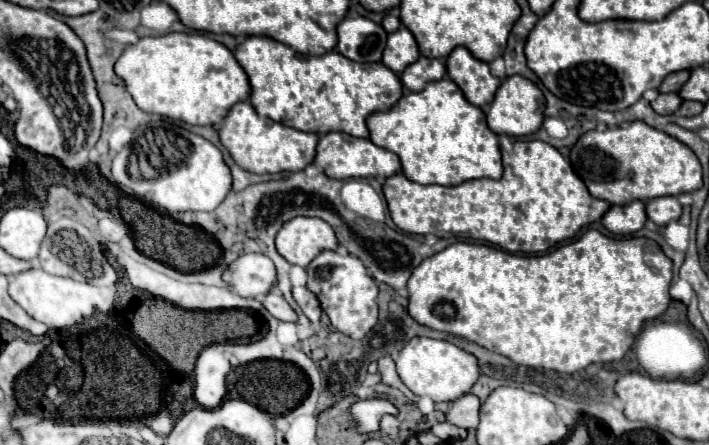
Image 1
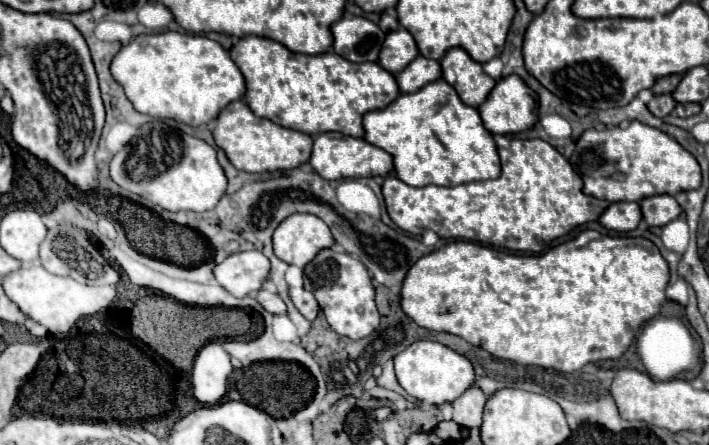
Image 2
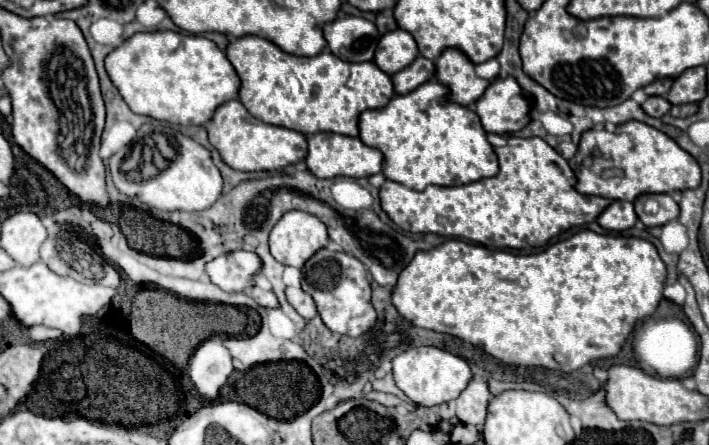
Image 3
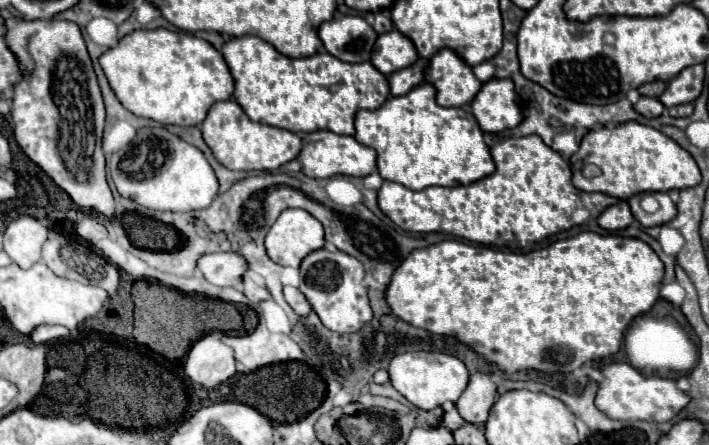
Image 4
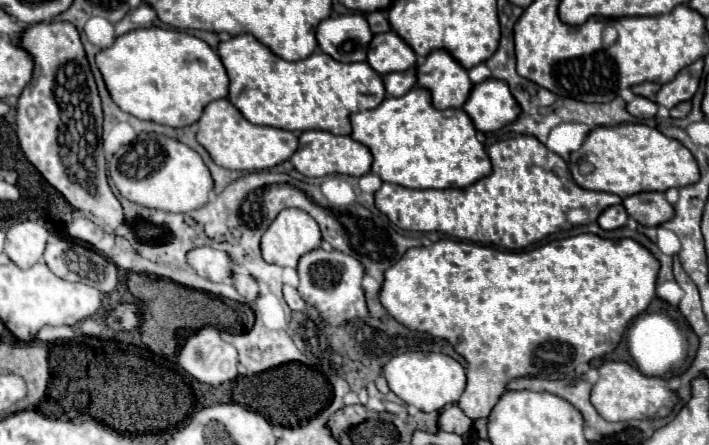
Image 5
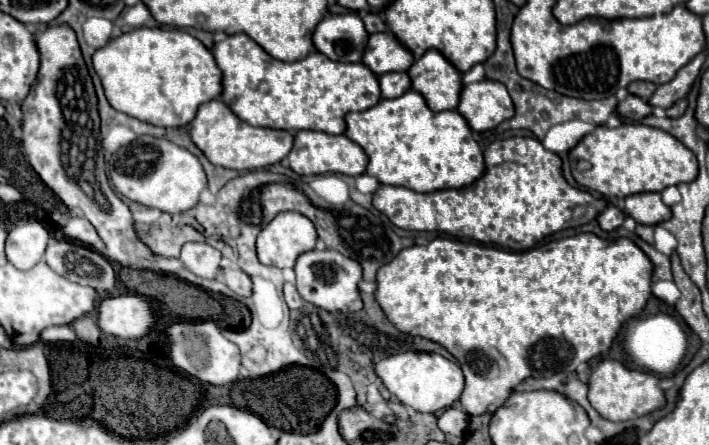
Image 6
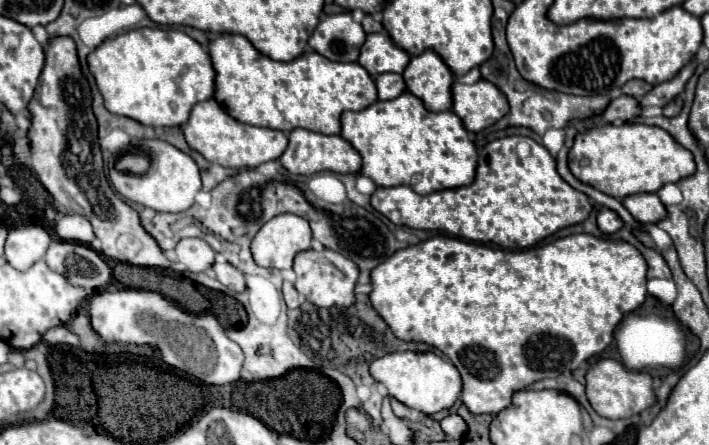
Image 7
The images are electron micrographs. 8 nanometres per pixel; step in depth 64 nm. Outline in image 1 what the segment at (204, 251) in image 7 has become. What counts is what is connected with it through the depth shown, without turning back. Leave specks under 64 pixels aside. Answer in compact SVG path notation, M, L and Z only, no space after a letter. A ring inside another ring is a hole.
M244 254L224 272L224 280L236 294L262 300L276 284L276 266L264 254Z

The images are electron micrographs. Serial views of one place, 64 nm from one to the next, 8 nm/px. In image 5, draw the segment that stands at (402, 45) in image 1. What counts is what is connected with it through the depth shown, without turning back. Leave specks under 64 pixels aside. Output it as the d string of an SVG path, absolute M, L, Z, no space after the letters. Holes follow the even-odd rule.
M394 30L386 34L376 34L368 48L368 64L382 76L408 70L416 66L416 62L418 58L414 50Z

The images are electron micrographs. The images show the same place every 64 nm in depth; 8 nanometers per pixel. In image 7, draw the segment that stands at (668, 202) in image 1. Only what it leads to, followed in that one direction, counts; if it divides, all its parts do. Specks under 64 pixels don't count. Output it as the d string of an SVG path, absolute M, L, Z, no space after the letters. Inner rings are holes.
M632 194L626 196L622 204L634 216L634 220L644 226L656 224L666 216L666 206L660 202L658 194Z

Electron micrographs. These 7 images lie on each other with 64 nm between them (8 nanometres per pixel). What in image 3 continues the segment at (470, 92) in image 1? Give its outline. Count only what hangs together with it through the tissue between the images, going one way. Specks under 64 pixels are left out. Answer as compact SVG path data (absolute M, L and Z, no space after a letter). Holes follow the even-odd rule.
M448 48L436 60L436 80L450 88L450 100L470 106L474 104L488 88L490 80L478 78L474 64L456 48Z

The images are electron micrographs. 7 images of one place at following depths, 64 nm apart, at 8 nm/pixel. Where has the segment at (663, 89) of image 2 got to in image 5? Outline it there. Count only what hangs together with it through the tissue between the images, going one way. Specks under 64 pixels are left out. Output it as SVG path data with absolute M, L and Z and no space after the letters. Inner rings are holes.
M644 82L644 84L638 84L638 86L634 86L632 88L634 90L634 94L638 94L638 96L644 96L644 98L654 98L656 96L656 92L660 90L660 84L656 84L656 82Z

